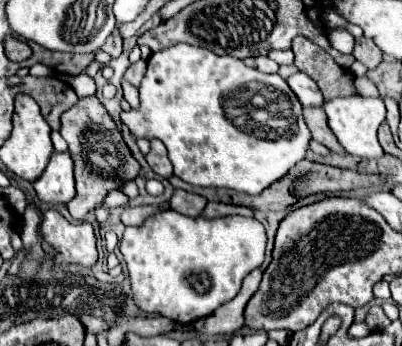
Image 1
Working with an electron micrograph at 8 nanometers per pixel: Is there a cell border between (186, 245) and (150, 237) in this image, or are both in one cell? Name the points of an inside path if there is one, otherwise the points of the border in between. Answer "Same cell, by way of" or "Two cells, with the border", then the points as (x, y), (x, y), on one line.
Same cell, by way of (168, 247)

